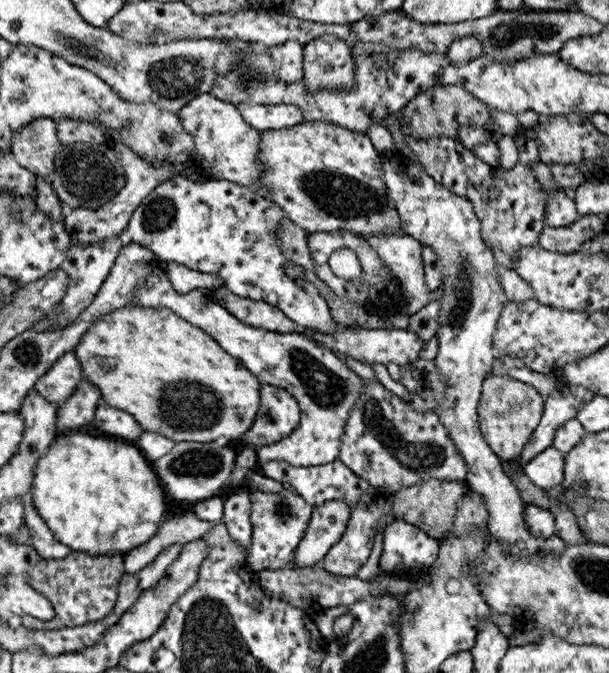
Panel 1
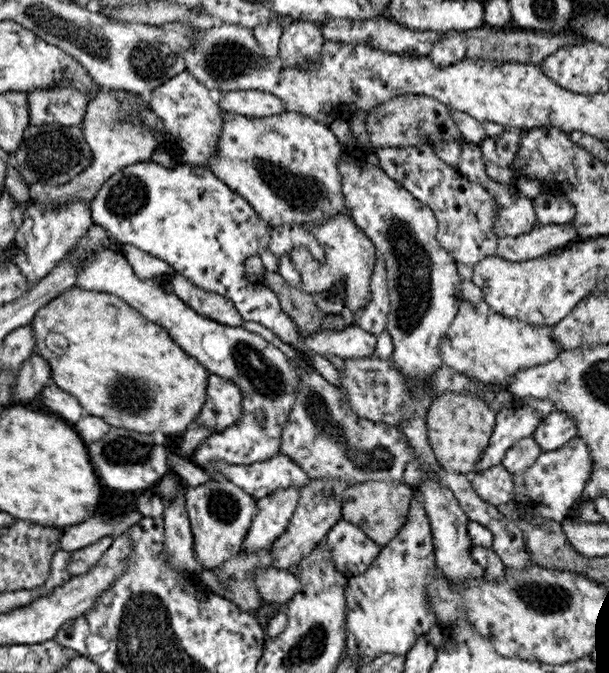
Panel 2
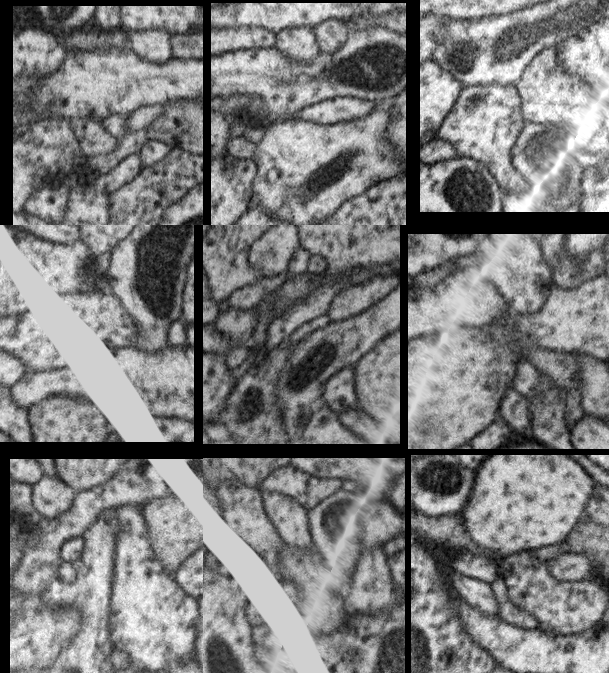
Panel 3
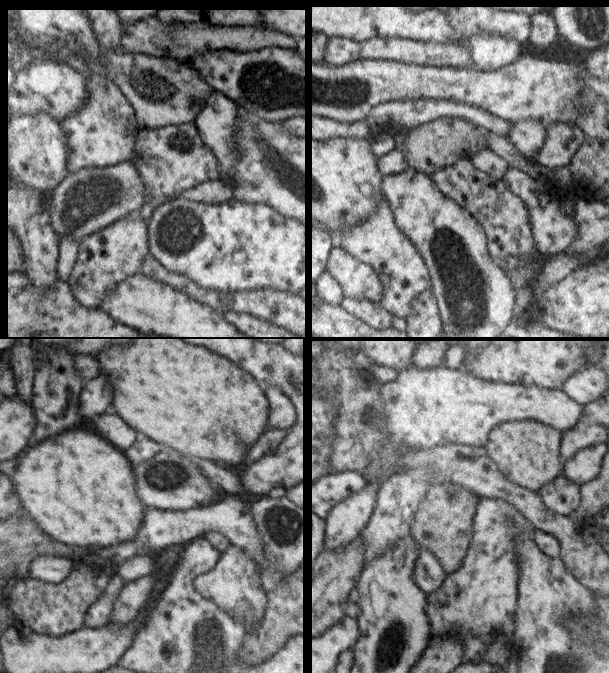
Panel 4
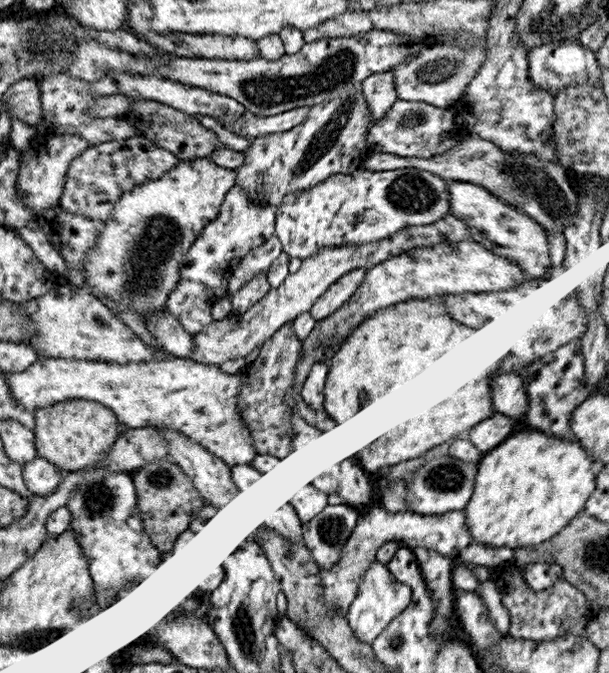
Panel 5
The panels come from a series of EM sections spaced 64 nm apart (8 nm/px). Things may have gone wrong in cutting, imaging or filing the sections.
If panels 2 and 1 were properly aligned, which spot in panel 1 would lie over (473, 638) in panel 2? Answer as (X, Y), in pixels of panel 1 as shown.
(547, 626)

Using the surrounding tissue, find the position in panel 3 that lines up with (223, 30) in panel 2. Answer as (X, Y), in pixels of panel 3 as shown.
(384, 38)

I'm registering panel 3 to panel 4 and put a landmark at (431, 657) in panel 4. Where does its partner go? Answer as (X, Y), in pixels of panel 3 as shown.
(187, 662)

